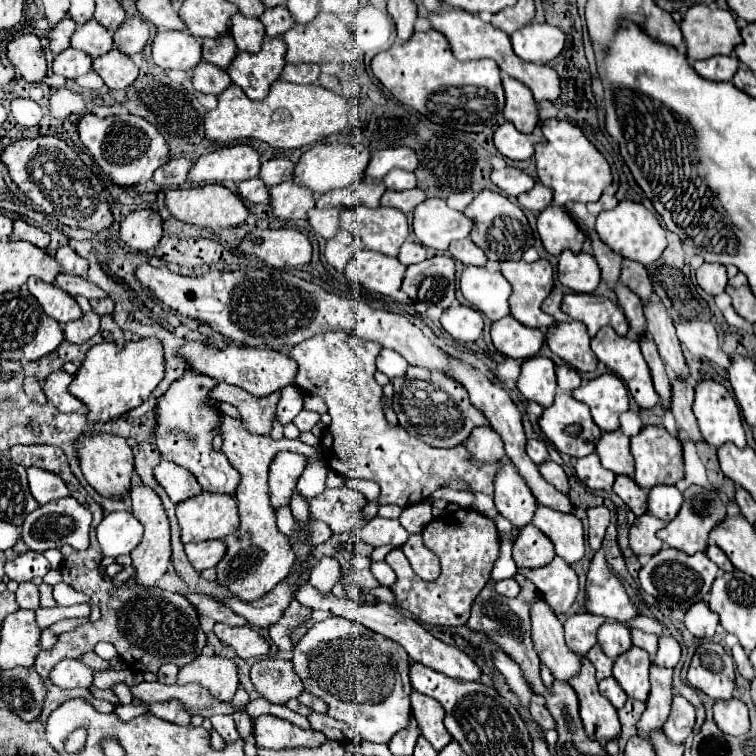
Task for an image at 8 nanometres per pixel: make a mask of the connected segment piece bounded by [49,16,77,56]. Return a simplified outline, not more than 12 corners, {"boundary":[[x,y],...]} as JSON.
{"boundary":[[71,16],[51,30],[51,52],[55,56],[69,48],[75,26]]}

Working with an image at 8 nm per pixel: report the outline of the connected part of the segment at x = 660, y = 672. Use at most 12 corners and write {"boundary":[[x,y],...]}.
{"boundary":[[651,664],[651,692],[637,722],[651,740],[669,716],[673,670]]}

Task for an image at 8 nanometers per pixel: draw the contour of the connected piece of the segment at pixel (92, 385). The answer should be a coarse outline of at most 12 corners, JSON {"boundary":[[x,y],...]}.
{"boundary":[[157,338],[95,344],[69,392],[107,422],[165,376]]}

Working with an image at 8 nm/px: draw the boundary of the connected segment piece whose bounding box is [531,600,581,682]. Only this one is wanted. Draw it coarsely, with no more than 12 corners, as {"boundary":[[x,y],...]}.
{"boundary":[[545,600],[531,608],[533,642],[557,680],[581,668]]}

